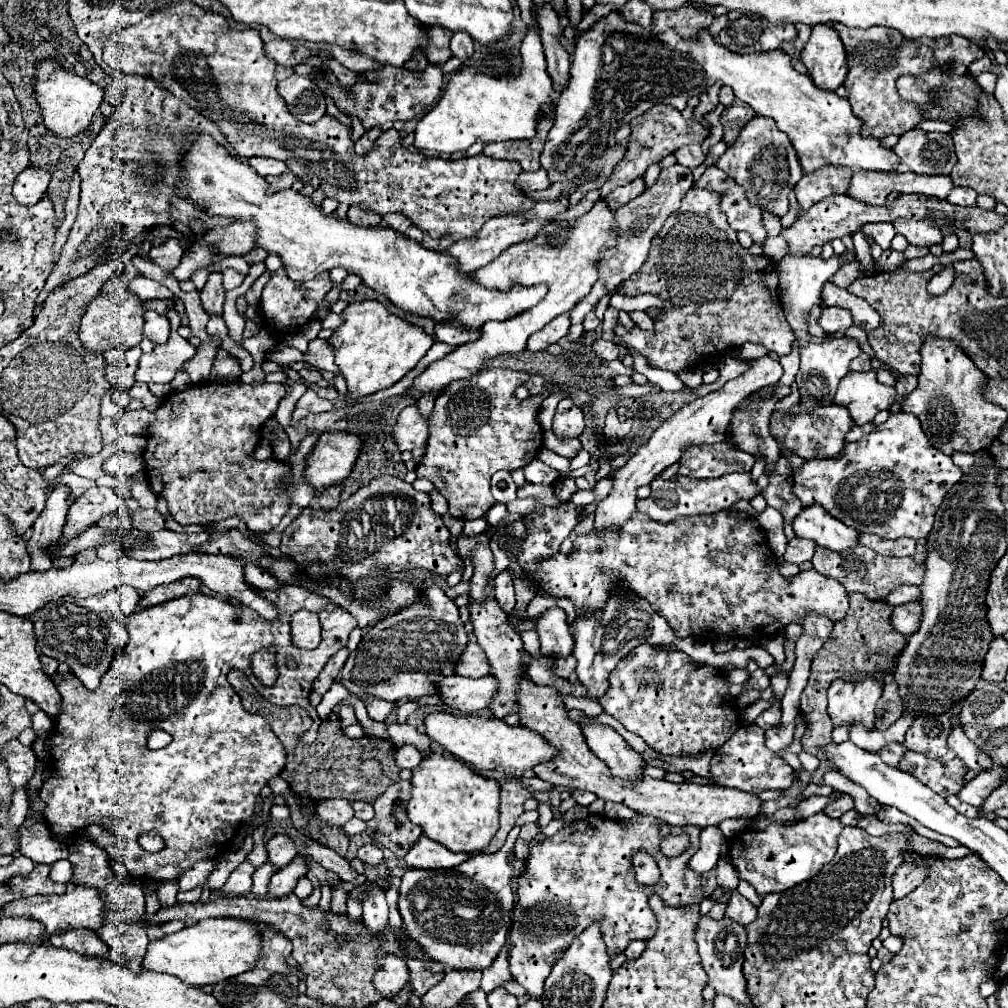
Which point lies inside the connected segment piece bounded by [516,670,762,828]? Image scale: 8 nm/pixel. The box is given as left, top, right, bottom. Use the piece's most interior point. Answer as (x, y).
(540, 708)

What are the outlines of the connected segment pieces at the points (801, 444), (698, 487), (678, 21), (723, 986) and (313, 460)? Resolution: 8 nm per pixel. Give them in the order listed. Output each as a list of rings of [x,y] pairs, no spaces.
[[[836,404],[824,406],[824,408],[814,408],[814,410],[804,410],[800,406],[794,406],[790,410],[774,410],[770,416],[770,434],[776,438],[776,442],[804,458],[804,460],[814,460],[814,458],[832,458],[838,456],[844,448],[844,436],[852,428],[852,418],[848,416],[846,408],[840,408]]]
[[[734,472],[728,476],[720,476],[716,480],[692,480],[684,476],[676,476],[674,480],[660,480],[656,478],[656,492],[662,492],[662,504],[654,496],[648,496],[646,500],[640,500],[640,512],[650,514],[652,520],[668,522],[676,516],[696,516],[696,514],[716,514],[720,510],[732,508],[738,500],[752,500],[760,494],[760,488],[756,486],[756,480],[752,480],[750,472]]]
[[[684,4],[684,8],[680,8],[680,10],[654,12],[654,16],[652,16],[652,34],[656,36],[656,34],[672,28],[684,40],[694,40],[700,34],[700,30],[704,30],[712,24],[712,20],[714,20],[712,12],[696,10],[690,4]]]
[[[702,916],[696,930],[696,944],[700,950],[704,972],[708,974],[708,984],[718,994],[728,994],[740,1004],[750,1004],[746,994],[746,978],[742,974],[744,948],[746,948],[746,930],[742,924],[732,924],[732,920],[712,920],[710,916]]]
[[[328,430],[320,434],[314,452],[308,456],[308,482],[312,482],[316,490],[342,482],[354,468],[362,444],[364,440],[358,432]]]

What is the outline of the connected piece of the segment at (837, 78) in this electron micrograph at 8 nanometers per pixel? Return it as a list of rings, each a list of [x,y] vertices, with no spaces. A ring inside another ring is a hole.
[[[830,24],[812,26],[812,36],[806,42],[800,60],[818,88],[834,92],[846,80],[846,52]]]

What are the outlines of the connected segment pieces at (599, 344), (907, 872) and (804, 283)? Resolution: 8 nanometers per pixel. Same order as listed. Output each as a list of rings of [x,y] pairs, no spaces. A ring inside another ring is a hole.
[[[596,340],[594,344],[592,344],[592,350],[596,352],[596,356],[598,358],[602,358],[602,360],[618,360],[618,358],[622,358],[620,356],[620,350],[618,350],[618,346],[614,344],[614,342],[610,342],[610,340]]]
[[[918,858],[914,864],[906,864],[902,870],[898,870],[892,880],[892,890],[894,890],[892,898],[900,900],[906,894],[910,894],[920,884],[920,880],[924,880],[924,876],[928,874],[928,864],[930,860]]]
[[[786,254],[778,264],[778,272],[780,272],[780,300],[782,300],[782,308],[786,312],[786,318],[792,326],[792,332],[796,338],[800,338],[800,334],[808,334],[806,332],[806,314],[808,310],[820,302],[820,294],[822,294],[822,286],[824,282],[846,262],[846,254],[834,254],[828,260],[820,258],[820,256],[810,256],[810,254]]]

